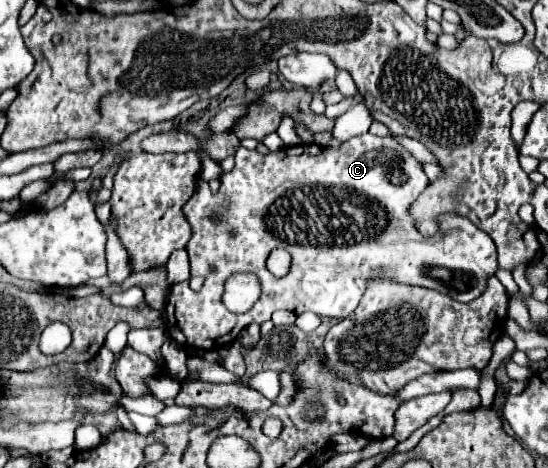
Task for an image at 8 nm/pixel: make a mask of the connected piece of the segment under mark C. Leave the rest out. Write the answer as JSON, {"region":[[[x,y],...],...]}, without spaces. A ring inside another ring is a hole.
{"region":[[[361,134],[361,136],[355,136],[347,142],[343,142],[339,148],[323,148],[319,144],[297,144],[297,146],[285,146],[277,152],[271,152],[267,156],[261,156],[257,150],[247,150],[243,146],[239,146],[237,154],[235,154],[235,170],[233,172],[225,172],[223,178],[221,178],[221,190],[217,194],[211,194],[207,182],[199,180],[197,184],[197,190],[193,194],[193,198],[189,198],[189,202],[185,204],[185,216],[189,218],[189,224],[193,226],[193,238],[189,240],[187,244],[187,252],[189,252],[189,260],[191,260],[191,276],[201,276],[201,278],[207,278],[207,284],[203,282],[201,290],[195,292],[189,288],[189,282],[181,282],[181,284],[175,284],[171,286],[171,292],[169,292],[169,300],[167,300],[167,308],[165,308],[165,318],[167,318],[167,332],[169,336],[179,344],[179,346],[195,346],[199,350],[213,350],[213,348],[219,348],[219,346],[225,346],[233,340],[237,340],[239,332],[249,326],[251,322],[257,322],[257,324],[263,324],[265,320],[271,318],[271,314],[275,310],[289,310],[289,312],[305,312],[305,310],[311,310],[319,316],[329,316],[329,318],[347,318],[359,304],[361,300],[361,294],[365,292],[365,284],[367,284],[367,278],[371,276],[371,270],[375,268],[391,268],[391,276],[397,280],[397,282],[403,282],[403,284],[413,284],[413,286],[425,286],[425,288],[433,288],[433,290],[439,290],[447,296],[451,296],[453,300],[457,302],[471,302],[473,298],[481,296],[481,292],[485,290],[485,280],[487,276],[493,276],[495,270],[497,270],[497,248],[493,244],[493,240],[481,232],[469,218],[461,218],[457,214],[451,214],[449,212],[449,228],[439,228],[439,232],[431,238],[427,236],[421,236],[419,230],[413,226],[413,216],[409,214],[409,206],[417,200],[417,196],[425,190],[425,186],[429,184],[429,178],[425,176],[423,172],[423,164],[411,154],[407,152],[399,142],[395,142],[393,138],[379,138],[379,136],[373,136],[373,134]],[[211,214],[217,214],[217,216],[223,216],[223,222],[221,224],[213,224],[209,220]],[[273,248],[285,248],[291,256],[293,256],[293,264],[291,264],[291,272],[285,276],[285,278],[275,278],[267,268],[265,268],[265,260],[267,260],[267,254],[273,250]],[[235,272],[253,272],[259,276],[261,280],[261,286],[263,286],[263,294],[261,298],[257,300],[257,304],[245,312],[245,314],[231,314],[223,302],[221,302],[221,296],[223,296],[223,284],[225,280],[235,274]]]}

